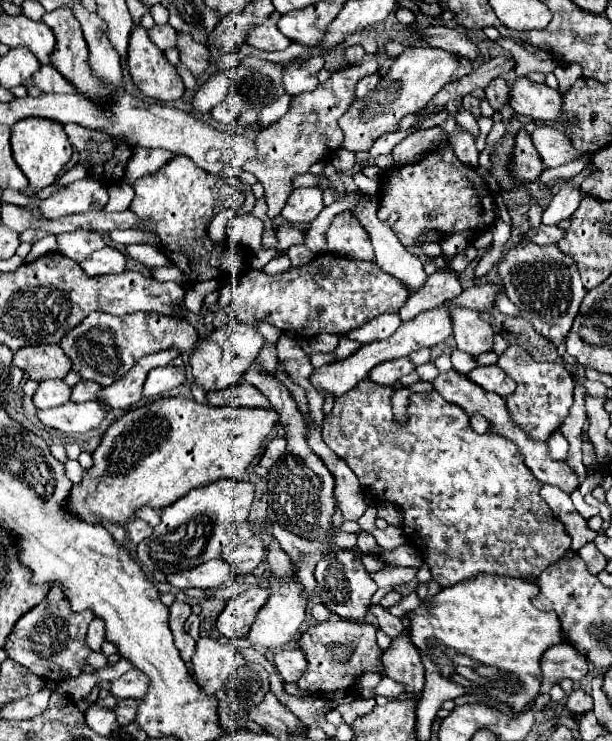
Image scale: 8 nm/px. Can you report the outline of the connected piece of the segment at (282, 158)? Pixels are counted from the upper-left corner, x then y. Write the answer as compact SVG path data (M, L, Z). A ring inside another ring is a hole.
M365 59L359 65L343 67L331 73L331 79L323 85L317 85L315 91L295 95L291 101L289 111L269 125L261 129L255 137L257 145L257 159L249 161L242 166L243 171L253 173L259 183L265 187L265 201L267 201L267 217L275 219L285 201L292 192L292 181L297 173L307 173L309 167L317 161L327 159L333 151L337 151L343 143L343 131L337 119L349 109L355 99L355 83L371 73L377 73L379 63L375 59Z

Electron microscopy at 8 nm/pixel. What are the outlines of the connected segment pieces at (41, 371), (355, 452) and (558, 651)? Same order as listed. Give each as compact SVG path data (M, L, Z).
M37 345L19 349L13 363L23 369L29 379L35 381L65 379L65 375L71 371L71 361L59 345Z
M371 379L361 381L361 385L353 387L349 393L345 393L343 397L339 397L335 401L333 411L323 421L323 441L327 443L327 447L335 455L339 455L341 459L347 461L347 465L359 477L359 483L363 487L369 487L371 493L379 501L389 501L389 503L393 503L393 505L397 505L401 509L401 513L403 513L403 531L405 531L407 539L411 539L411 543L417 545L419 551L427 553L427 555L421 555L421 557L423 557L423 561L427 561L433 579L441 587L453 587L455 583L461 583L461 581L477 577L477 573L513 575L513 577L521 577L521 579L537 577L537 575L541 575L543 569L547 569L549 565L553 565L555 561L559 561L565 555L565 551L571 547L571 537L569 537L565 525L561 525L561 521L557 521L557 517L553 517L553 511L541 499L541 495L539 495L541 483L533 477L533 473L529 473L529 469L525 467L523 457L521 457L517 445L513 445L513 441L505 439L505 437L501 437L497 433L483 433L483 435L475 433L471 429L471 425L469 425L469 415L465 413L465 409L461 409L459 405L447 403L437 391L431 391L427 395L413 393L411 399L409 399L409 405L407 405L407 421L401 423L393 415L393 403L391 403L393 391L395 391L395 387L391 387L391 385L381 385L381 383L375 383Z
M561 643L545 651L541 669L543 669L541 693L549 693L551 685L563 679L581 681L589 671L589 659L583 653L579 653L573 645Z

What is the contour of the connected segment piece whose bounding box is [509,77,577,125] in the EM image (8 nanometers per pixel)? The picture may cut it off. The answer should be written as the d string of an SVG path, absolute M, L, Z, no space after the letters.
M519 77L511 87L509 105L519 115L527 115L531 119L553 121L559 125L577 125L575 117L565 115L563 95L557 89L551 89L545 83L533 83L527 77Z

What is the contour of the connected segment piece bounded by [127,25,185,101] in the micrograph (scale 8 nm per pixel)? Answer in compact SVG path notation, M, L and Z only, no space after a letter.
M137 25L131 33L129 39L129 55L127 55L127 71L133 77L133 83L141 89L143 95L151 97L151 99L159 99L159 101L175 101L183 95L185 87L183 87L183 79L177 73L177 69L167 61L165 53L161 49L157 49L157 45L153 45L149 33L145 27Z

